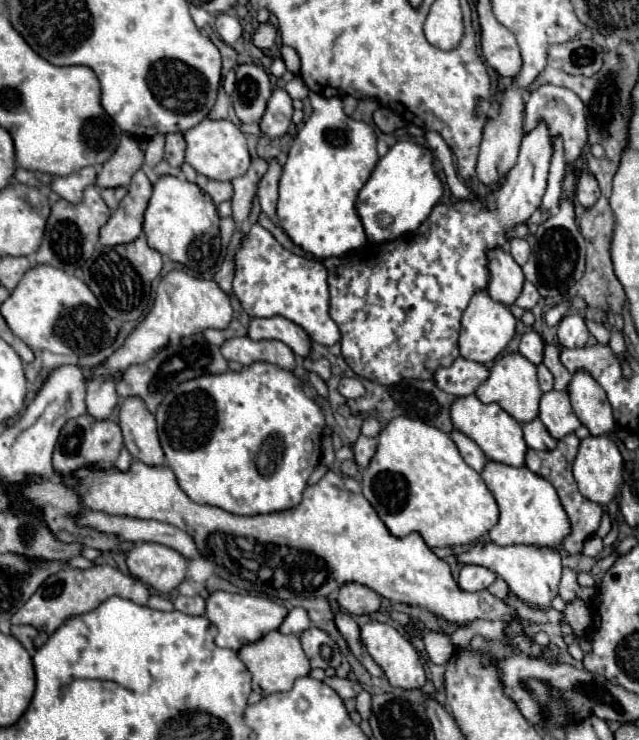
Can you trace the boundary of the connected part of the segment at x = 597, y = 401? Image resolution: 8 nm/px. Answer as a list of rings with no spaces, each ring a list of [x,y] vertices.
[[[575,371],[573,379],[567,387],[571,397],[571,405],[575,415],[593,435],[605,435],[615,429],[613,413],[609,411],[609,401],[605,399],[605,391],[585,375],[585,371]]]

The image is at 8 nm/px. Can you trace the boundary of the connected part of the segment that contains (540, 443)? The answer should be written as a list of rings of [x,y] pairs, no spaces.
[[[535,417],[529,423],[523,423],[521,427],[523,427],[527,447],[531,447],[531,449],[553,449],[557,445],[557,441],[547,433],[547,429],[539,417]]]

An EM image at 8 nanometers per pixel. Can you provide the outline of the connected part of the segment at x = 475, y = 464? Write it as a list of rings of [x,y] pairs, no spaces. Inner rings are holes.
[[[453,429],[449,433],[449,437],[455,441],[455,445],[457,445],[461,457],[465,459],[465,463],[471,465],[475,471],[481,471],[483,465],[485,465],[485,461],[487,461],[487,457],[479,449],[479,445],[475,441],[471,441],[467,435],[463,435],[461,431],[457,431],[457,429]]]

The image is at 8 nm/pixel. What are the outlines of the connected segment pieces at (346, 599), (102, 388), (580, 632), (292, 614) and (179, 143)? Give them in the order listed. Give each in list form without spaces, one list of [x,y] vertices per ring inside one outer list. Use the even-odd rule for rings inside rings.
[[[345,583],[339,587],[337,603],[351,615],[371,615],[381,605],[381,595],[361,583]]]
[[[89,379],[87,383],[87,413],[95,419],[105,419],[111,415],[113,407],[119,403],[115,391],[117,379]]]
[[[581,599],[569,601],[565,611],[563,611],[563,617],[573,627],[577,637],[583,637],[589,631],[589,627],[591,627],[591,609]]]
[[[295,607],[295,609],[291,609],[291,611],[287,613],[287,617],[285,617],[285,621],[281,623],[279,631],[281,631],[281,633],[299,635],[299,633],[303,633],[303,631],[309,629],[309,627],[311,627],[311,621],[309,621],[309,617],[307,617],[307,611],[305,611],[303,607]]]
[[[181,133],[165,135],[165,161],[173,167],[179,167],[185,157],[185,139]]]

